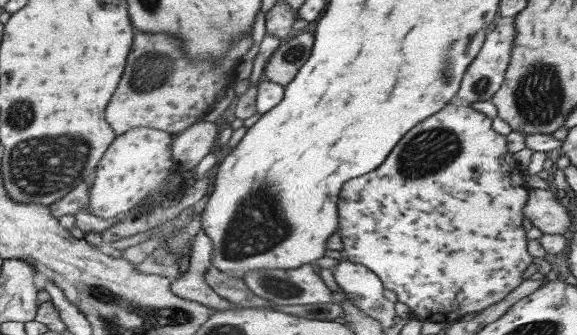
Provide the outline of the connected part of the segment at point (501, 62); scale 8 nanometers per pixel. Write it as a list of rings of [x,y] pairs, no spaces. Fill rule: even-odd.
[[[501,19],[496,27],[490,33],[487,33],[483,47],[479,50],[476,58],[468,65],[468,70],[466,70],[461,80],[460,88],[455,94],[460,100],[466,100],[469,103],[491,100],[493,94],[504,82],[515,34],[515,23],[512,23],[512,19]]]

